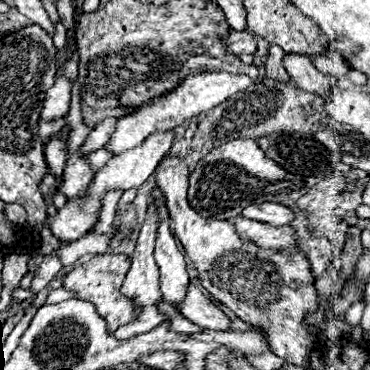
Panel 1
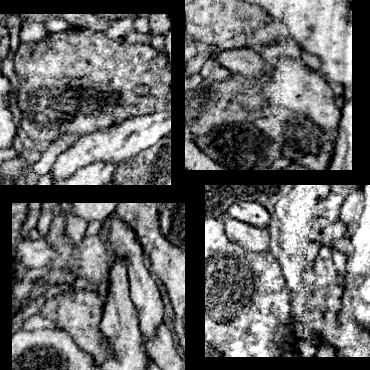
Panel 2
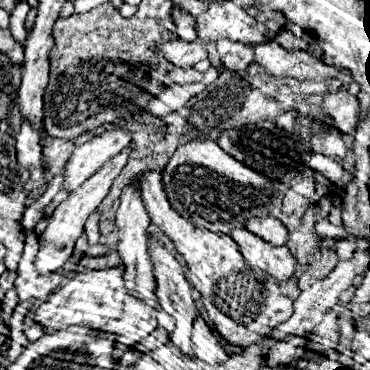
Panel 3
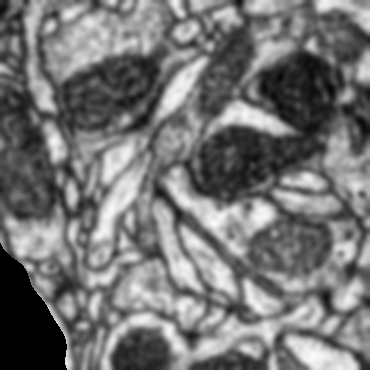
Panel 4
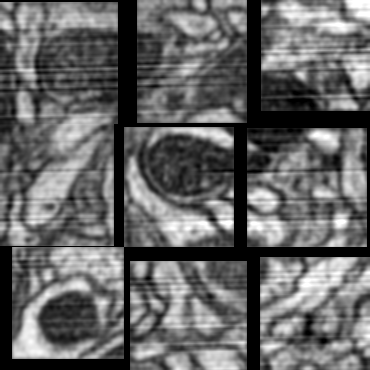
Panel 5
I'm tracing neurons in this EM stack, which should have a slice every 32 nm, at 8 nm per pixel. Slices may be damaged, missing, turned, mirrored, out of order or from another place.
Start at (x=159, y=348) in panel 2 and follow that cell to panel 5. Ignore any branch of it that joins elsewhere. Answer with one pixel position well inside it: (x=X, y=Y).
(x=207, y=320)

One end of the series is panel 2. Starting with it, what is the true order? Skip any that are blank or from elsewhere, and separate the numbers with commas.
2, 1, 4, 3, 5

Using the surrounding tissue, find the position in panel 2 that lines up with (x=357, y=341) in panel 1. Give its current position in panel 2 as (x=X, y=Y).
(x=332, y=340)

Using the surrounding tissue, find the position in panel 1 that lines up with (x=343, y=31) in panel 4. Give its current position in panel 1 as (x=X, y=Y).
(x=351, y=139)

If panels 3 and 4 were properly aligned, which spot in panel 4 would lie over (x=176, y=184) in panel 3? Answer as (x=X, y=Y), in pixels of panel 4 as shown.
(x=202, y=164)

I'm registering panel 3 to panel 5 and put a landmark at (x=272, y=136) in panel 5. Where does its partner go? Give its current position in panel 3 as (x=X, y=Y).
(x=275, y=168)

